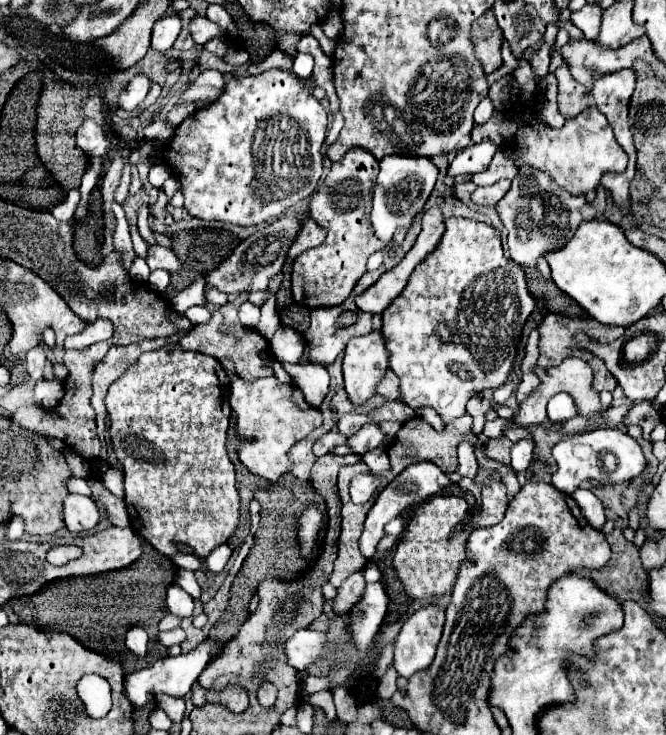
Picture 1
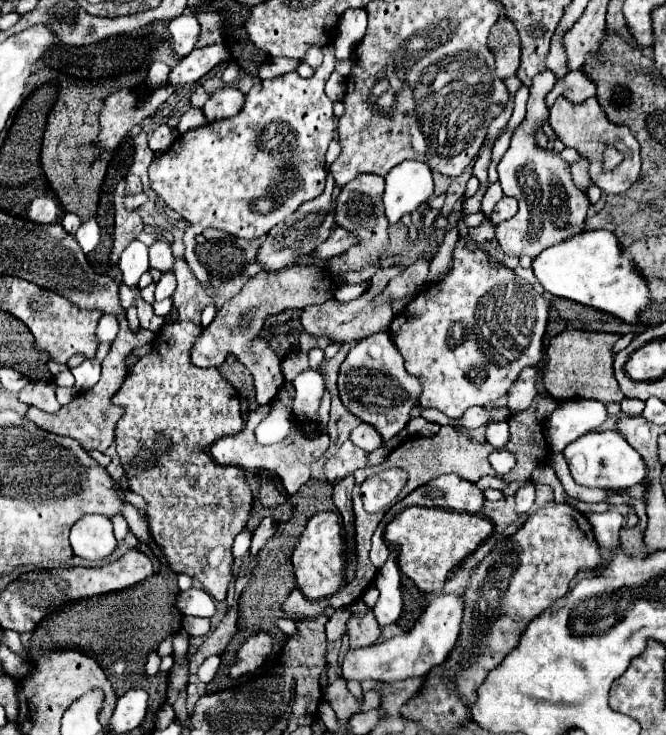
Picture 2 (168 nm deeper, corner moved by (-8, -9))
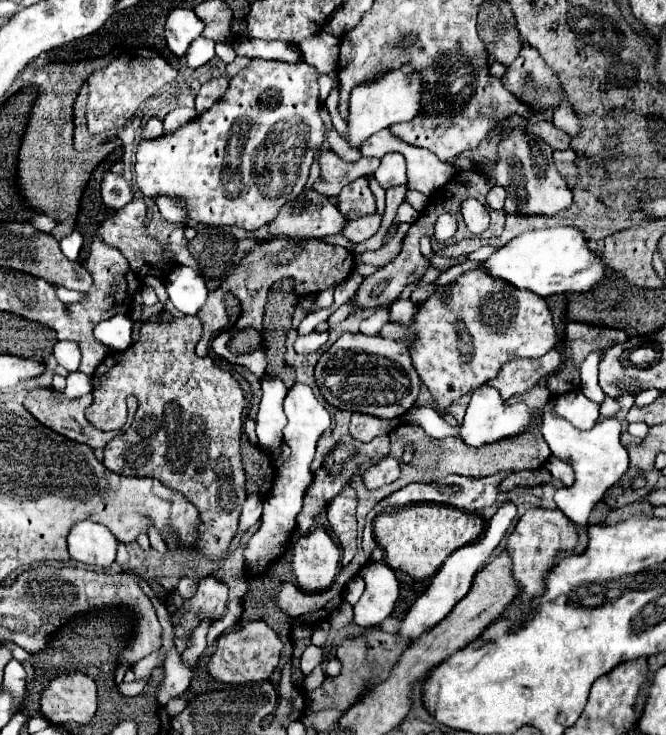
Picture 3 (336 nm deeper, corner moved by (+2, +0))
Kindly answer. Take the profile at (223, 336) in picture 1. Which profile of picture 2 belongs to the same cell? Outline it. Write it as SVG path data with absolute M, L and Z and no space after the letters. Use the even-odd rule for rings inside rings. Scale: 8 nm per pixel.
M296 265L290 269L284 269L284 271L274 271L274 273L260 271L256 277L248 279L246 285L242 287L242 291L234 299L224 303L222 309L214 317L212 325L238 325L238 327L230 329L234 335L238 335L236 351L230 351L230 354L232 353L239 359L252 373L258 405L270 403L278 395L278 391L284 387L284 377L280 375L280 359L272 351L272 347L264 339L258 337L258 333L260 333L266 317L272 313L280 313L288 307L306 309L310 305L320 305L320 303L328 301L334 295L334 285L328 283L322 277L322 273L324 271L320 267L296 267Z

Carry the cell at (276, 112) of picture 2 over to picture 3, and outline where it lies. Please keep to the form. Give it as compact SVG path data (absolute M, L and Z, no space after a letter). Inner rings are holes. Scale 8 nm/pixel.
M254 58L244 70L240 70L234 78L230 78L230 86L226 90L226 94L206 112L198 114L194 120L190 120L188 124L184 124L182 128L178 128L172 134L164 134L156 140L142 140L138 150L136 150L136 182L138 188L144 196L172 196L180 202L184 202L184 208L188 210L188 218L200 224L208 224L208 226L238 226L244 230L258 230L264 224L272 222L278 216L278 210L294 200L306 186L308 180L308 172L310 166L314 162L314 156L318 152L318 148L324 142L324 122L320 116L320 106L318 106L318 72L316 68L304 64L304 62L296 62L296 64L288 64L288 62L280 62L280 60L262 60L262 58Z

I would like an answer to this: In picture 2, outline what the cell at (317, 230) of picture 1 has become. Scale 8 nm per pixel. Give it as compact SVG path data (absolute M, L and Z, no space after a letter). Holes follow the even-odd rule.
M336 227L334 233L330 233L330 237L322 245L318 245L318 249L314 251L314 255L318 259L326 261L326 257L334 257L334 255L344 253L350 245L354 245L354 241L356 241L356 237L352 233Z

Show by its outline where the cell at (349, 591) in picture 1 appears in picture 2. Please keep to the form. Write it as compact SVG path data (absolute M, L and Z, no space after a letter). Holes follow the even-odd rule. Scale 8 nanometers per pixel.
M366 605L366 613L362 613L362 615L352 613L352 617L348 621L348 637L350 637L352 649L376 643L376 639L380 637L380 625L374 617L372 607Z

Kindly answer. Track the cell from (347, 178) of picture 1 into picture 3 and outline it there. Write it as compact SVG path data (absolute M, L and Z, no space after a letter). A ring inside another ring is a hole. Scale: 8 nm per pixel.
M358 178L342 188L338 196L338 210L346 218L360 218L360 216L368 216L376 212L374 194L368 188L366 178Z

